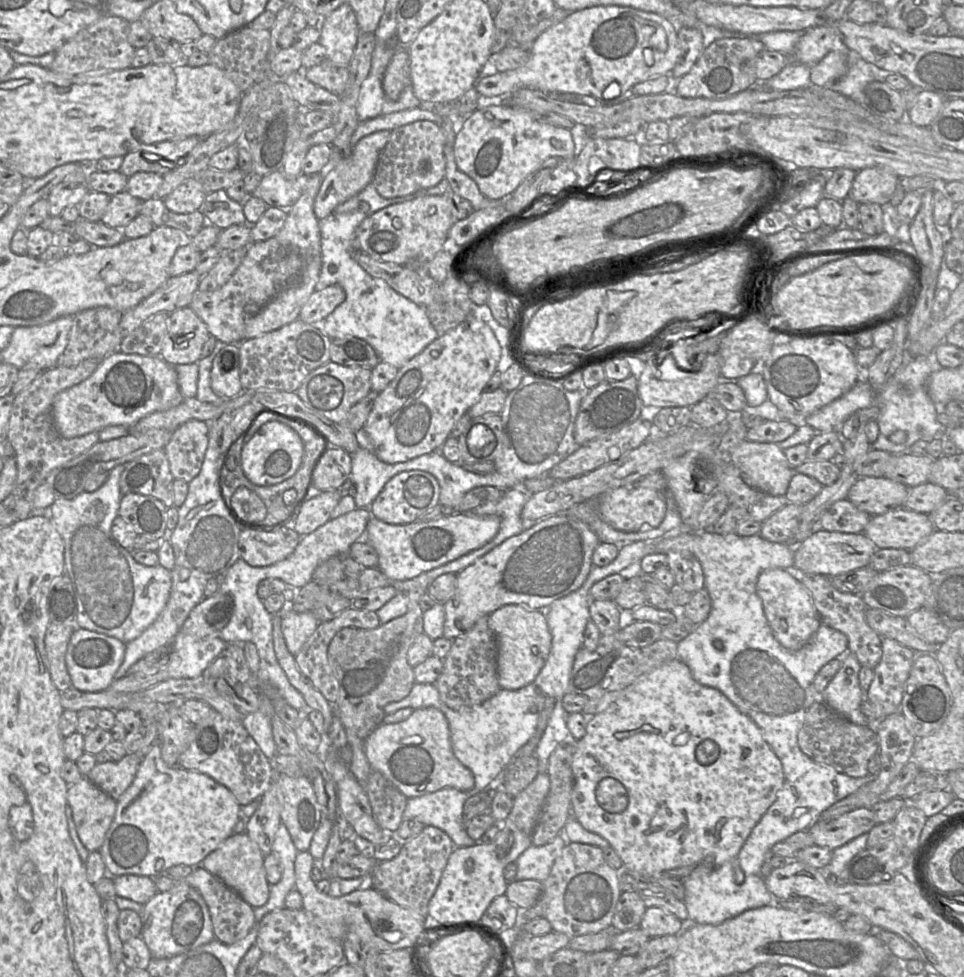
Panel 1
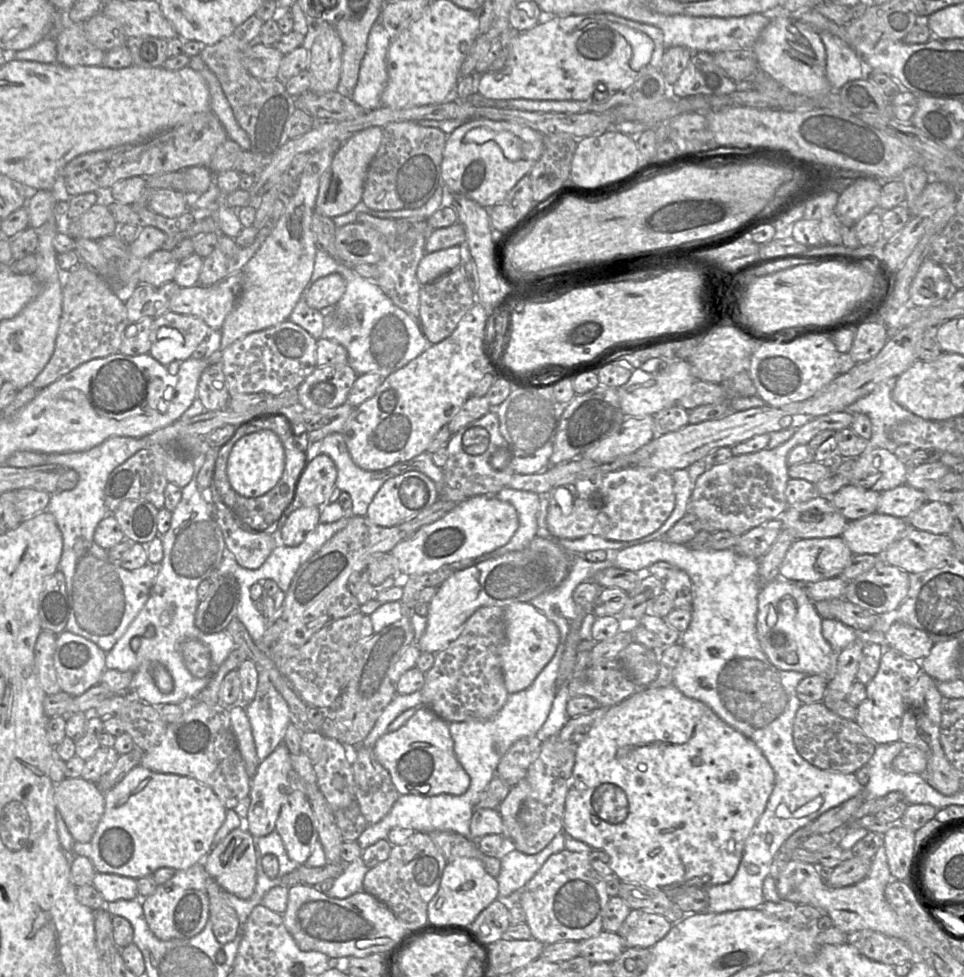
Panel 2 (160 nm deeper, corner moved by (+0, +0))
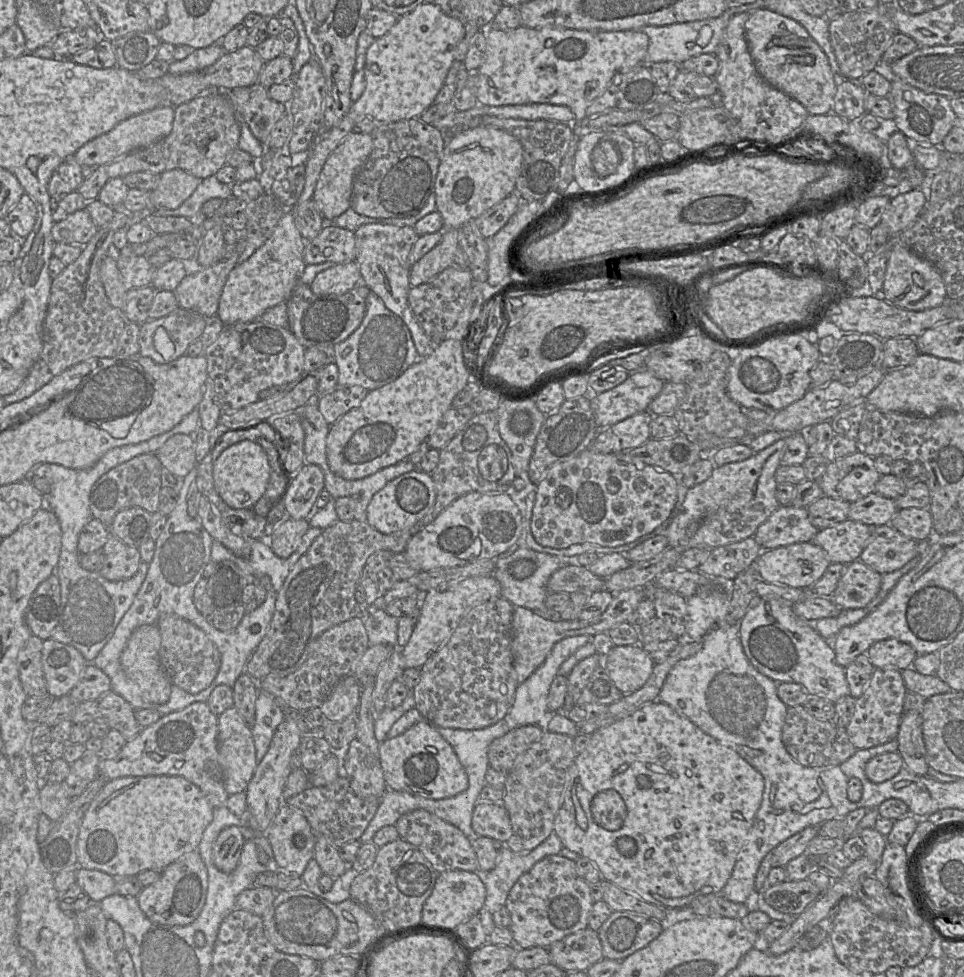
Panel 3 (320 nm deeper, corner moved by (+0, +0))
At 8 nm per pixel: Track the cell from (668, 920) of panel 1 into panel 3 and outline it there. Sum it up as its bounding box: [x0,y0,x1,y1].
[598,912,663,961]

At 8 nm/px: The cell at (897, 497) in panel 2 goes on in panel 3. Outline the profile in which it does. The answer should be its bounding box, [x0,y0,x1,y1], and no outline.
[848,492,898,527]

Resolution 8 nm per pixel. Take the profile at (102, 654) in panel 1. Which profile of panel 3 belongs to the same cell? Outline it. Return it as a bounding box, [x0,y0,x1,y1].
[43,638,87,699]

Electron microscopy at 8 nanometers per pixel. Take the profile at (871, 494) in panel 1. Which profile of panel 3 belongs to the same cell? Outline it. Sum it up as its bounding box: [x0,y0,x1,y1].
[807,496,850,530]

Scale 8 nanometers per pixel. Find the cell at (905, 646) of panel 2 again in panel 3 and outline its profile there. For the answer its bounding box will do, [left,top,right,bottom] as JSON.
[866,638,918,671]

